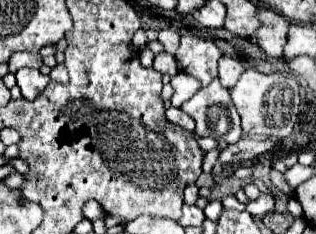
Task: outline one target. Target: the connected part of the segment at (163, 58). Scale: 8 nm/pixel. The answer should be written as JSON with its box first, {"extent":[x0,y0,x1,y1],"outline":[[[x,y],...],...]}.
{"extent":[153,52,179,76],"outline":[[[161,52],[155,56],[155,62],[153,62],[153,68],[161,74],[167,74],[167,76],[175,76],[179,70],[175,68],[175,58],[167,52]]]}

